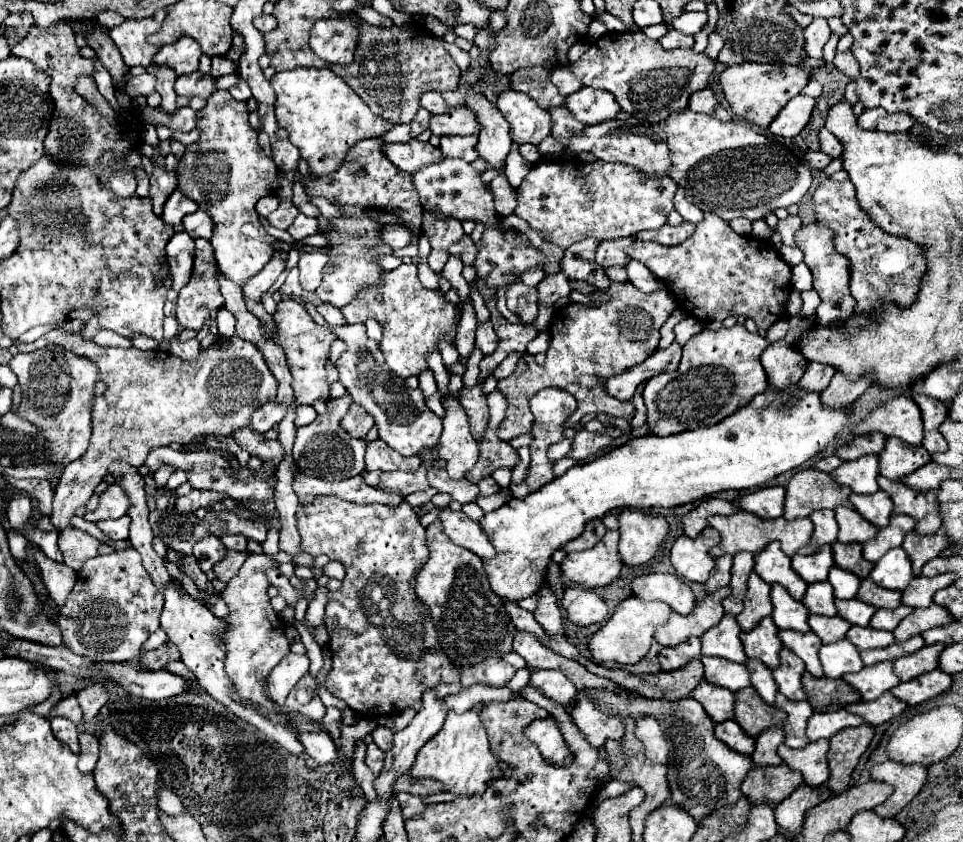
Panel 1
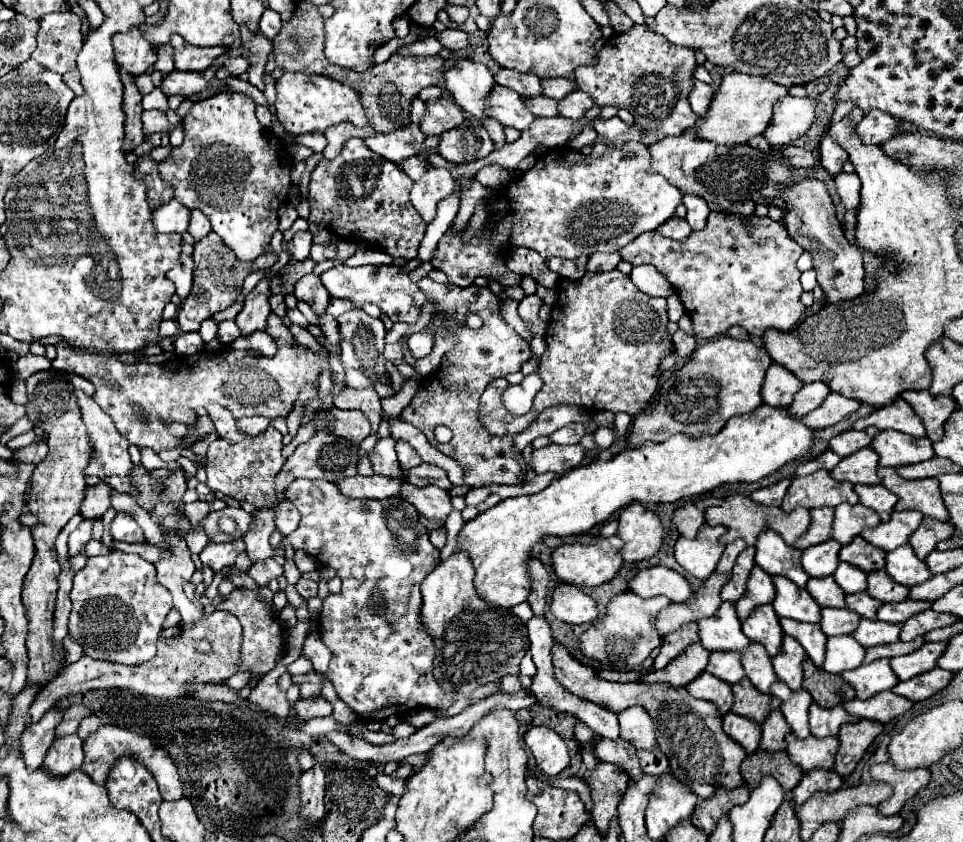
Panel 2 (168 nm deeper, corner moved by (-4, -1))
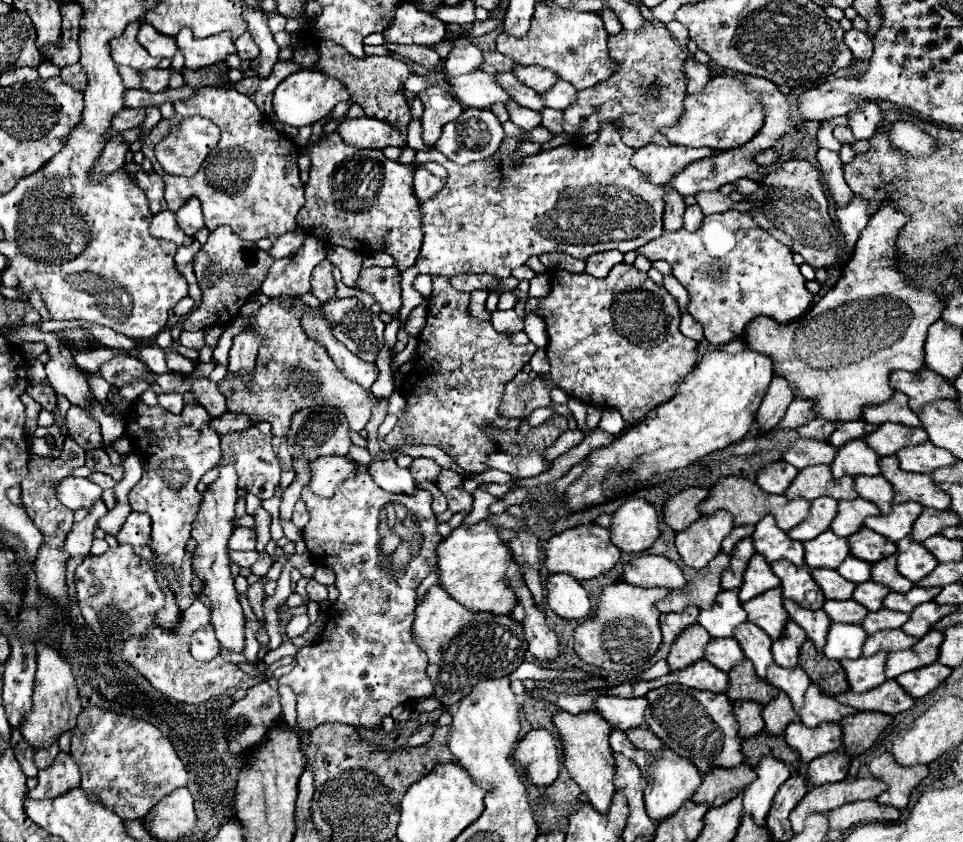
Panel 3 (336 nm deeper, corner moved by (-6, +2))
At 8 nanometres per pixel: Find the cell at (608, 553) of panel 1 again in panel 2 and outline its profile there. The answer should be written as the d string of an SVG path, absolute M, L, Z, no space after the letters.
M618 536L610 538L594 538L590 546L580 546L580 544L564 544L554 550L552 554L552 568L556 576L566 582L566 584L576 584L576 586L600 586L616 576L616 572L622 566L622 556L620 556L622 540Z

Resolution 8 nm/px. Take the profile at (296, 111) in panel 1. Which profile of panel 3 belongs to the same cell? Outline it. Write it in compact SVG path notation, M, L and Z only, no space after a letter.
M302 69L292 73L290 77L286 77L274 91L274 113L278 117L278 121L294 125L294 127L302 127L302 125L314 125L316 121L320 121L322 117L326 117L336 103L340 101L348 101L348 89L334 77L324 75L322 71L316 69Z

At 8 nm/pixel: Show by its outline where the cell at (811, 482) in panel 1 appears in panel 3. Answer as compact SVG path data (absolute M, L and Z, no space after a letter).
M812 465L812 467L800 469L796 479L786 489L788 499L804 497L804 499L812 501L822 495L834 497L838 501L858 497L856 489L854 489L854 479L852 477L834 479L828 465Z

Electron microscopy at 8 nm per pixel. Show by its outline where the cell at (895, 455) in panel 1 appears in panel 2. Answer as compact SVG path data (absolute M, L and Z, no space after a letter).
M896 430L878 432L872 448L880 456L880 466L900 468L908 464L918 464L934 458L932 442L928 438L910 438L908 434L898 434Z

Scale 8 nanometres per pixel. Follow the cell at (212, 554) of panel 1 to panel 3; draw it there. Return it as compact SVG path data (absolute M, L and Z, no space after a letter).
M236 527L234 533L232 533L232 537L230 537L228 547L234 549L234 551L250 551L250 549L256 549L256 533L254 533L254 529Z

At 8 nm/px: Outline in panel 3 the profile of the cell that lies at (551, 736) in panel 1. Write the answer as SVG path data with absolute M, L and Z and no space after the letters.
M532 729L518 743L514 759L536 787L548 787L558 777L560 761L556 741L546 729Z

